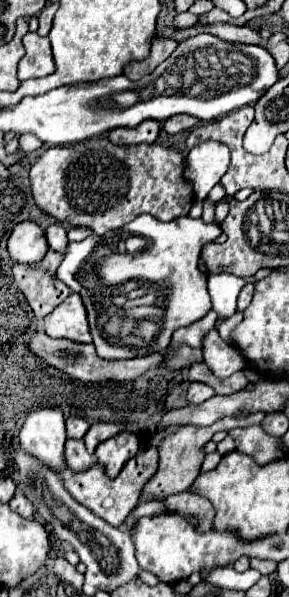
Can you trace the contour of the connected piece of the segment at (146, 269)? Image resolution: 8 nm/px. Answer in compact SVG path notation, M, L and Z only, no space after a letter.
M142 214L134 222L122 228L124 234L138 234L146 240L152 240L150 248L144 248L134 254L112 254L104 258L98 264L98 276L104 284L116 286L124 284L128 280L146 280L146 282L160 282L164 286L164 296L166 296L166 312L164 312L164 326L160 334L156 336L154 344L150 350L144 352L154 352L160 350L164 352L170 344L170 336L176 328L180 326L190 326L192 322L200 320L208 310L212 308L210 304L210 294L208 294L208 274L204 274L198 266L200 260L200 250L204 244L214 242L222 230L216 224L206 224L200 218L190 218L190 216L180 216L172 222L160 222L152 218L150 214Z

